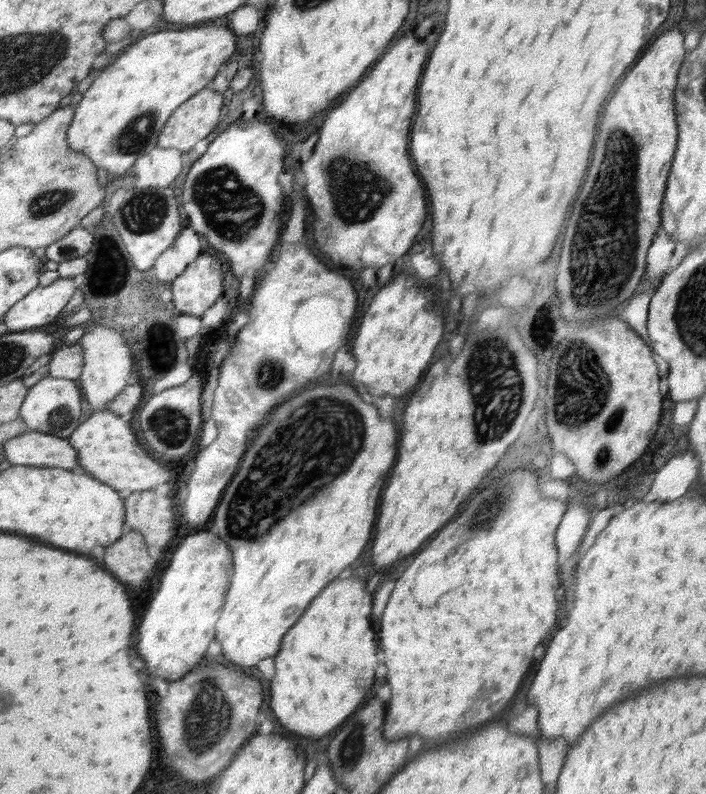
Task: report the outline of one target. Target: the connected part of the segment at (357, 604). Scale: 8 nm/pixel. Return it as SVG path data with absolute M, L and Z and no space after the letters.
M354 575L344 578L336 577L318 593L302 617L282 637L280 651L274 656L274 677L269 684L270 706L278 724L288 732L320 738L326 732L334 730L360 706L366 698L366 690L374 684L376 672L376 646L374 646L374 630L372 630L372 594L364 594L370 588L372 580L362 580Z

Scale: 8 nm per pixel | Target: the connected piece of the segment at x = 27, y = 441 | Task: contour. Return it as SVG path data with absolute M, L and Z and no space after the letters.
M29 431L4 444L6 461L13 465L80 471L79 450L68 439Z

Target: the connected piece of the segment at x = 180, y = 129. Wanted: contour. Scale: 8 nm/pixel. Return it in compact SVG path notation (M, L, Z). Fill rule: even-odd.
M204 87L168 117L157 146L175 148L180 152L192 150L194 144L206 138L219 124L223 106L223 96Z

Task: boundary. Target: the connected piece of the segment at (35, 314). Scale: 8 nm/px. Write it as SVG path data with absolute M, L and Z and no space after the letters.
M58 277L48 286L36 287L29 292L2 319L10 333L28 331L31 328L53 323L60 311L76 292L77 283L73 277Z

